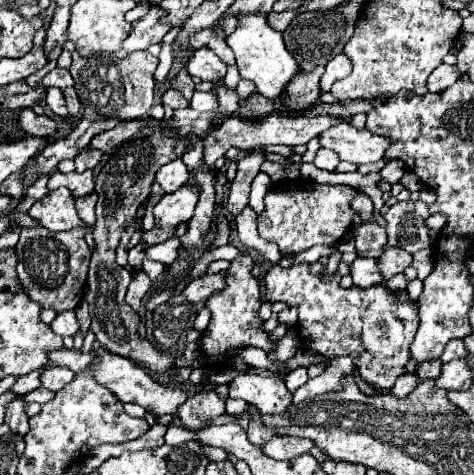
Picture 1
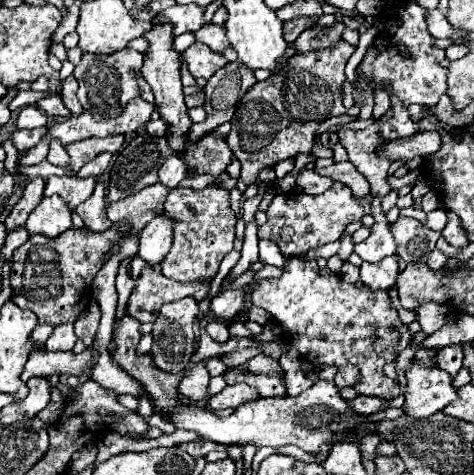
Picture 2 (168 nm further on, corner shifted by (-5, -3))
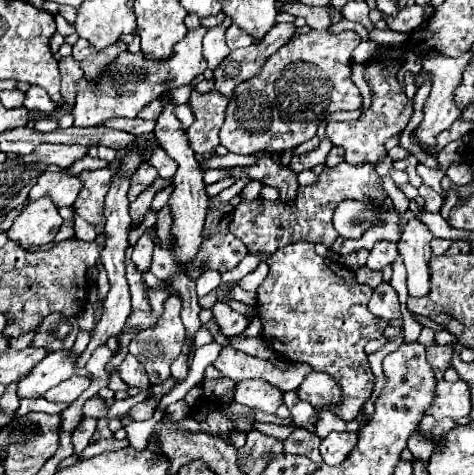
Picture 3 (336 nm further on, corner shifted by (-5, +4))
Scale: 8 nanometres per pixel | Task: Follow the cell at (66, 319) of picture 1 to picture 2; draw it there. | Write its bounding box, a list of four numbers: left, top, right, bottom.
[45,323,77,351]

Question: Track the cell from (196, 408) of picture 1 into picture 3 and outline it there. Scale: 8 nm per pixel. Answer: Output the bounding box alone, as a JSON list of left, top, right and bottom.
[233,378,283,414]

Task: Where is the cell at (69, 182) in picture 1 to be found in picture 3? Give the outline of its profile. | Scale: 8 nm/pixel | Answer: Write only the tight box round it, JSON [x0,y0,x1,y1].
[29,170,83,206]

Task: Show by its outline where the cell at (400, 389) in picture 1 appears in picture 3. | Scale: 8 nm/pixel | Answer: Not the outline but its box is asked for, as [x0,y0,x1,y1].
[297,372,341,408]

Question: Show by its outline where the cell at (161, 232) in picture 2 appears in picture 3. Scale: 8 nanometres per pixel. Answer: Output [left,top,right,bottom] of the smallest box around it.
[131,232,155,270]

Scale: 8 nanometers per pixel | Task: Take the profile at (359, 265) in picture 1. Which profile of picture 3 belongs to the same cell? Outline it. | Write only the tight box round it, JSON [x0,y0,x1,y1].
[367,242,397,270]

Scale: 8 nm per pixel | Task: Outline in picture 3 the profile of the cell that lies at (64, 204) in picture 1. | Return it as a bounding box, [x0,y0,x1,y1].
[9,196,63,246]

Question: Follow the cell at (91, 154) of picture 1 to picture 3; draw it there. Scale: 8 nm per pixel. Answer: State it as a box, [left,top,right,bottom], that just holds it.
[89,146,117,162]

